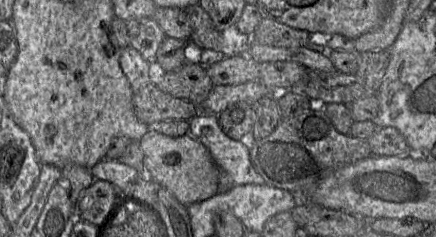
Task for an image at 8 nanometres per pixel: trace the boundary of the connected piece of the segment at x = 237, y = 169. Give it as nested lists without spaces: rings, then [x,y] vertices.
[[[197,114],[189,120],[187,134],[208,149],[218,169],[228,175],[234,186],[265,184],[251,163],[248,142],[229,138],[220,127],[217,114]]]

